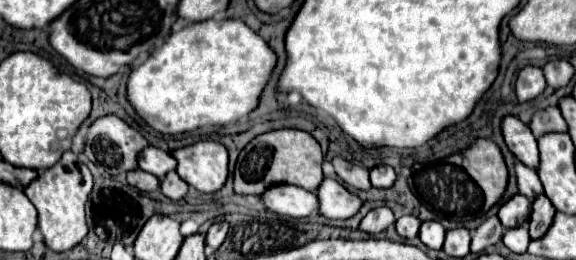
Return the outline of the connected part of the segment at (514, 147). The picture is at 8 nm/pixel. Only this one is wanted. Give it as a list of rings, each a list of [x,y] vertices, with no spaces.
[[[506,116],[502,122],[502,134],[504,134],[504,140],[506,140],[510,152],[522,164],[536,170],[540,164],[540,152],[538,152],[538,142],[536,142],[532,130],[526,124],[522,124],[518,118]]]

